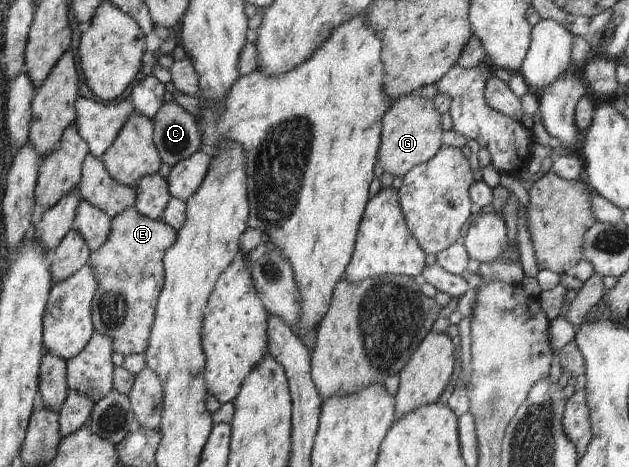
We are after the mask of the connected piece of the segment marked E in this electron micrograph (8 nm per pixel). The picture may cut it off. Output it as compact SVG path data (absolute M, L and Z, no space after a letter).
M160 174L156 175L146 175L146 177L142 177L142 179L138 180L138 183L135 187L135 193L137 196L137 205L134 208L126 209L126 211L122 211L122 213L118 213L116 217L112 218L112 229L110 230L110 237L106 239L106 243L98 249L98 251L94 251L94 253L90 252L90 259L88 265L92 267L92 271L94 271L94 277L96 277L96 281L98 281L98 289L96 289L95 298L92 299L92 321L94 323L95 331L102 335L108 335L110 339L112 339L112 349L114 352L122 353L122 355L130 355L130 354L143 354L148 347L150 341L150 333L153 326L154 316L156 315L156 306L157 299L162 291L162 286L164 285L165 278L165 269L163 265L164 255L166 255L166 251L176 243L177 233L168 225L164 223L162 220L162 213L164 213L164 209L168 207L168 202L171 200L171 195L168 191L168 183L167 179L160 176Z

